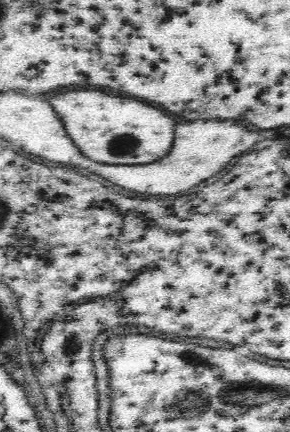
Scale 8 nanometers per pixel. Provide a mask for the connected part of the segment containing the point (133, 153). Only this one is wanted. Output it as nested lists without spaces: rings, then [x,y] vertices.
[[[68,91],[47,100],[78,151],[92,161],[106,165],[144,165],[158,161],[172,147],[174,121],[136,99],[112,97],[100,91]]]

